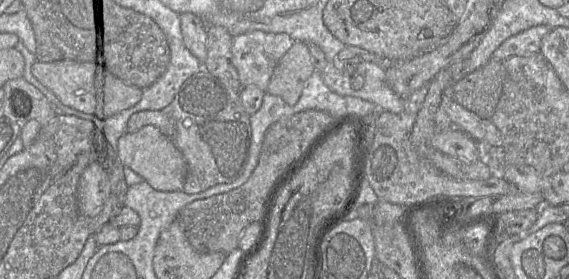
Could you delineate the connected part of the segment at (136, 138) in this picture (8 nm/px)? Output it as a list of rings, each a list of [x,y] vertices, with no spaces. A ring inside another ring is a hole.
[[[147,125],[136,133],[126,133],[118,141],[118,157],[144,178],[150,186],[162,192],[183,191],[187,176],[186,161],[176,145],[157,127]]]

